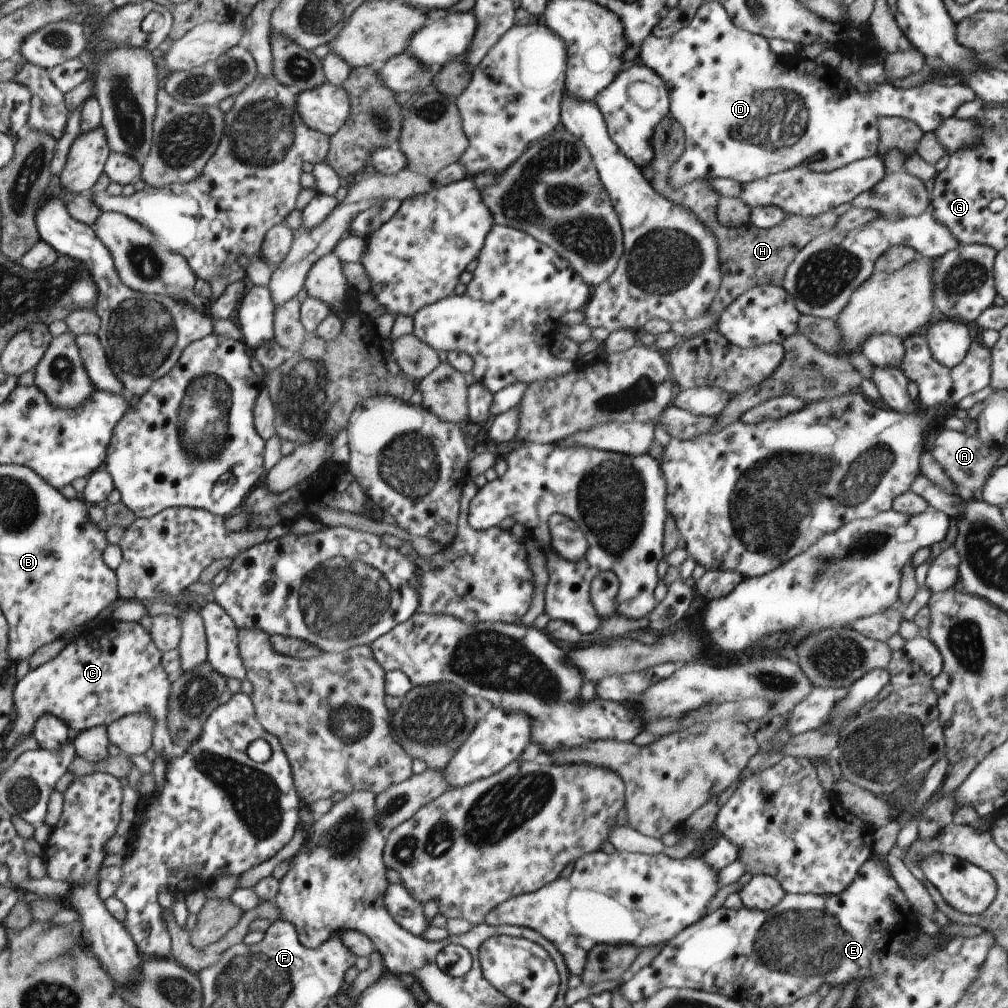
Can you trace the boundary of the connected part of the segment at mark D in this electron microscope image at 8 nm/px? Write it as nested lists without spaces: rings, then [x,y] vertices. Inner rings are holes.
[[[720,1],[702,3],[692,22],[676,34],[657,37],[650,33],[639,48],[638,61],[654,70],[666,83],[670,113],[682,124],[685,134],[682,156],[668,170],[668,182],[674,190],[694,180],[714,178],[749,183],[802,164],[814,172],[832,172],[876,155],[880,144],[880,118],[904,117],[920,126],[923,133],[934,132],[943,120],[953,117],[964,102],[972,102],[975,97],[963,84],[948,86],[932,81],[911,88],[898,88],[880,81],[862,93],[828,65],[799,55],[777,55],[770,49],[767,38],[734,26]]]

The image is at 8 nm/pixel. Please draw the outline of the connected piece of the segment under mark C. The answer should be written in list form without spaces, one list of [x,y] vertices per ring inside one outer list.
[[[112,622],[112,631],[105,639],[76,638],[70,641],[58,656],[36,670],[31,669],[14,687],[18,718],[2,748],[8,753],[27,736],[42,716],[54,714],[64,720],[77,734],[96,726],[112,725],[129,714],[148,712],[157,726],[153,732],[153,749],[163,756],[166,764],[172,762],[173,737],[168,725],[168,696],[173,686],[164,665],[164,653],[140,623]]]

